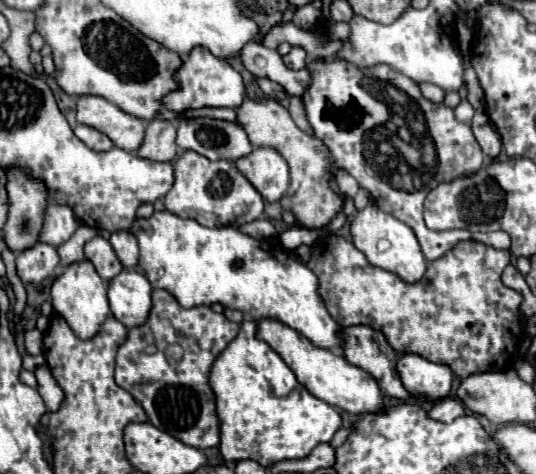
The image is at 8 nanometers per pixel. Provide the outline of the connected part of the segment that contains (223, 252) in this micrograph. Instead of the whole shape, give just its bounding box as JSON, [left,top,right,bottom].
[130,211,340,349]

